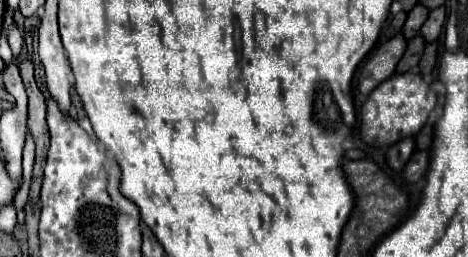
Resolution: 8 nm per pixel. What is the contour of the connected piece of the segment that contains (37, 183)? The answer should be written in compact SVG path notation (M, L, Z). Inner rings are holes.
M23 61L19 63L21 69L21 77L25 83L25 91L29 97L29 127L31 133L35 137L37 143L37 155L35 155L35 167L33 167L33 179L31 179L31 191L29 191L29 199L37 201L39 199L39 189L41 189L41 181L43 181L43 167L45 167L45 159L47 159L47 145L49 145L49 133L47 133L47 121L45 121L45 97L41 95L35 79L33 79L33 65L31 61Z

